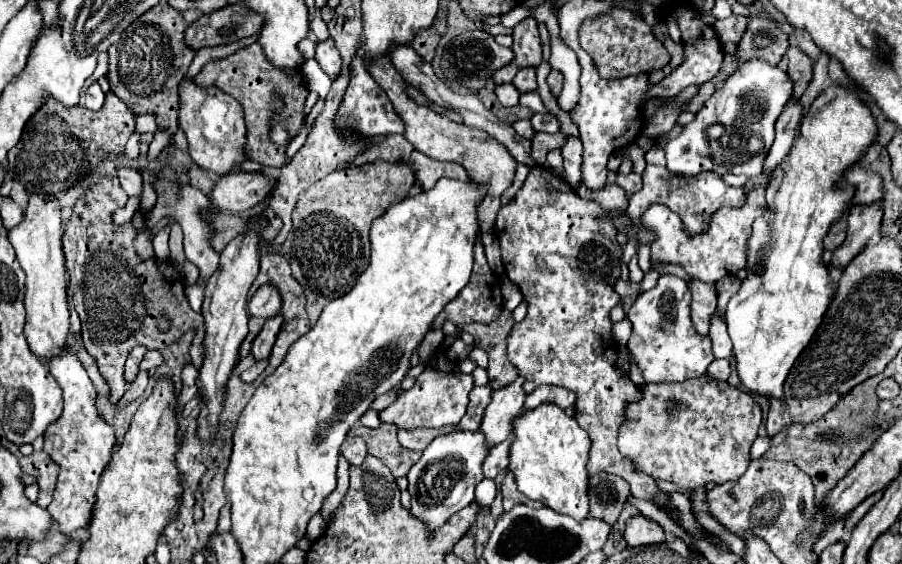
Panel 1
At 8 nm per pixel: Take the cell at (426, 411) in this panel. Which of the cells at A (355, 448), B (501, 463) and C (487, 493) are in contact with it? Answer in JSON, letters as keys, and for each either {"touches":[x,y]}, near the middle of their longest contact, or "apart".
{"A":"apart","B":"apart","C":"apart"}

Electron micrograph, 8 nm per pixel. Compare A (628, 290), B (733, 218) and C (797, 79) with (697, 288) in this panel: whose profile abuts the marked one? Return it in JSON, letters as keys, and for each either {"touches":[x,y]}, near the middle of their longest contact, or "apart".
{"A":"apart","B":{"touches":[702,280]},"C":"apart"}

